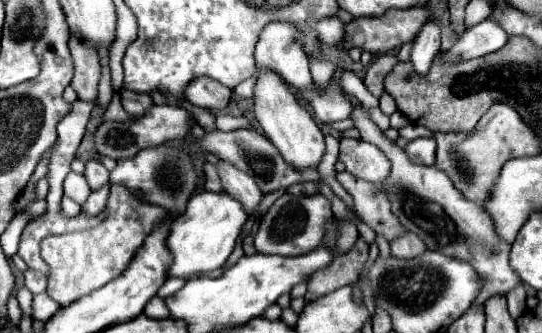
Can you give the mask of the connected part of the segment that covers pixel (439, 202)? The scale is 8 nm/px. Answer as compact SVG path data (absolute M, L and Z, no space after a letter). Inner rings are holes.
M352 108L350 118L354 120L354 126L358 128L362 140L376 144L392 162L392 174L380 186L380 190L386 192L392 210L400 218L402 226L408 232L414 232L418 238L422 238L428 250L442 252L444 256L454 256L456 260L470 264L478 274L486 278L484 290L472 304L482 306L490 296L504 296L512 288L516 288L520 284L520 278L508 264L510 244L496 234L494 222L490 220L486 208L466 200L454 188L454 184L450 184L450 178L444 172L440 172L436 166L412 164L402 148L394 146L388 138L382 136L380 128L370 120L364 108Z

